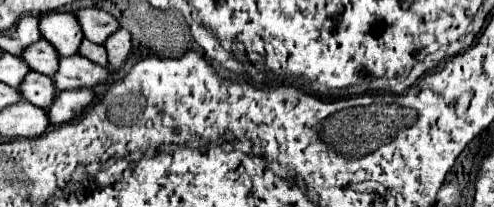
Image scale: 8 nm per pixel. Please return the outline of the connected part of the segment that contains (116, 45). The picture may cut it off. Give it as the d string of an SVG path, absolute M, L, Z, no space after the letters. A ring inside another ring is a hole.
M120 28L116 34L112 34L106 42L104 42L106 50L108 50L108 60L112 68L122 68L132 52L132 34L124 28Z

